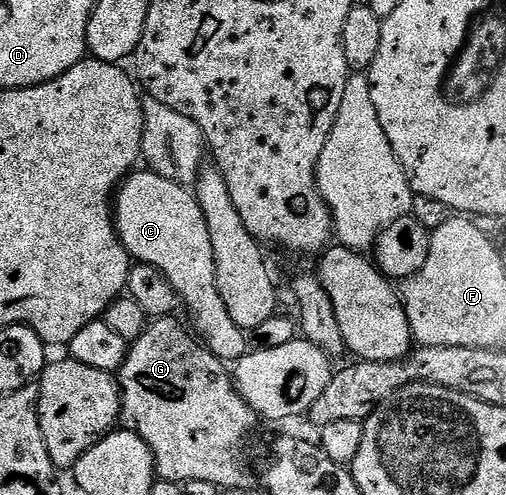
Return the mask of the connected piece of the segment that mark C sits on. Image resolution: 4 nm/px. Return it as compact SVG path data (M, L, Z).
M136 171L119 186L114 197L114 224L129 258L152 265L171 283L188 307L193 330L225 363L235 363L250 349L245 330L237 327L226 311L217 289L214 247L202 207L195 194L179 182L166 180L151 171Z

